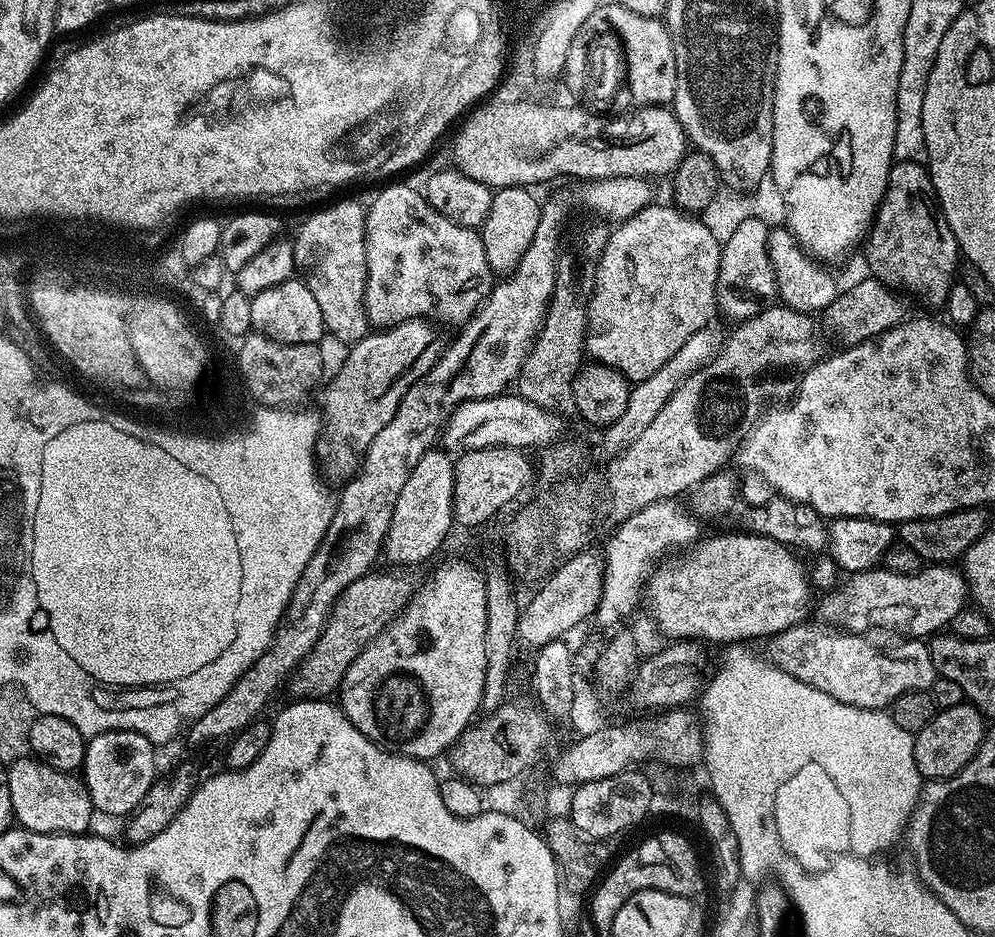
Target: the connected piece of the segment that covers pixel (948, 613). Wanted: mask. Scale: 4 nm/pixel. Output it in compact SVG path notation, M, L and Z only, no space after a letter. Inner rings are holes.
M877 566L847 579L848 592L840 596L835 623L850 632L868 634L871 628L881 628L884 634L911 633L916 638L928 638L947 629L970 596L968 581L956 566L928 566L913 576L894 574Z

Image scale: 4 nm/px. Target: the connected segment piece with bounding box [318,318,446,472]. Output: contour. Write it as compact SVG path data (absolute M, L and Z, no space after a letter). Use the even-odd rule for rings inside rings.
M424 318L407 320L393 328L369 331L347 349L348 357L341 362L336 377L327 381L328 389L324 392L323 428L318 445L318 456L323 463L325 460L336 472L357 467L372 439L398 414L406 390L440 360L446 344L440 341L440 332L435 326Z

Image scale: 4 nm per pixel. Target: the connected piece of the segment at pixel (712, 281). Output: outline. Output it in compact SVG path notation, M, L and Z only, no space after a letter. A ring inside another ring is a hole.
M653 202L638 214L634 214L629 220L617 223L609 231L608 241L598 266L596 285L592 291L592 300L588 303L588 337L584 339L587 355L595 363L617 368L629 382L645 380L650 378L650 374L654 374L654 370L659 370L665 362L670 362L670 358L674 358L674 354L686 343L686 338L690 338L690 334L698 334L698 330L702 330L706 325L713 323L715 316L712 315L717 315L718 312L716 306L716 287L718 286L718 266L720 265L722 244L718 236L716 240L715 234L698 219L700 218L686 211L681 211L675 206L663 208L659 202Z

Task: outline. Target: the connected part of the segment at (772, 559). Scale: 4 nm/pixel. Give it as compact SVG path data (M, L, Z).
M744 532L716 536L708 541L705 539L691 549L692 557L682 561L680 568L668 568L665 572L653 571L650 581L652 612L656 615L661 630L672 636L668 638L700 638L722 642L721 644L756 642L752 640L759 636L774 637L782 630L805 623L809 619L808 599L814 596L814 592L810 587L809 573L805 566L803 568L800 565L801 557L789 545L774 538Z

